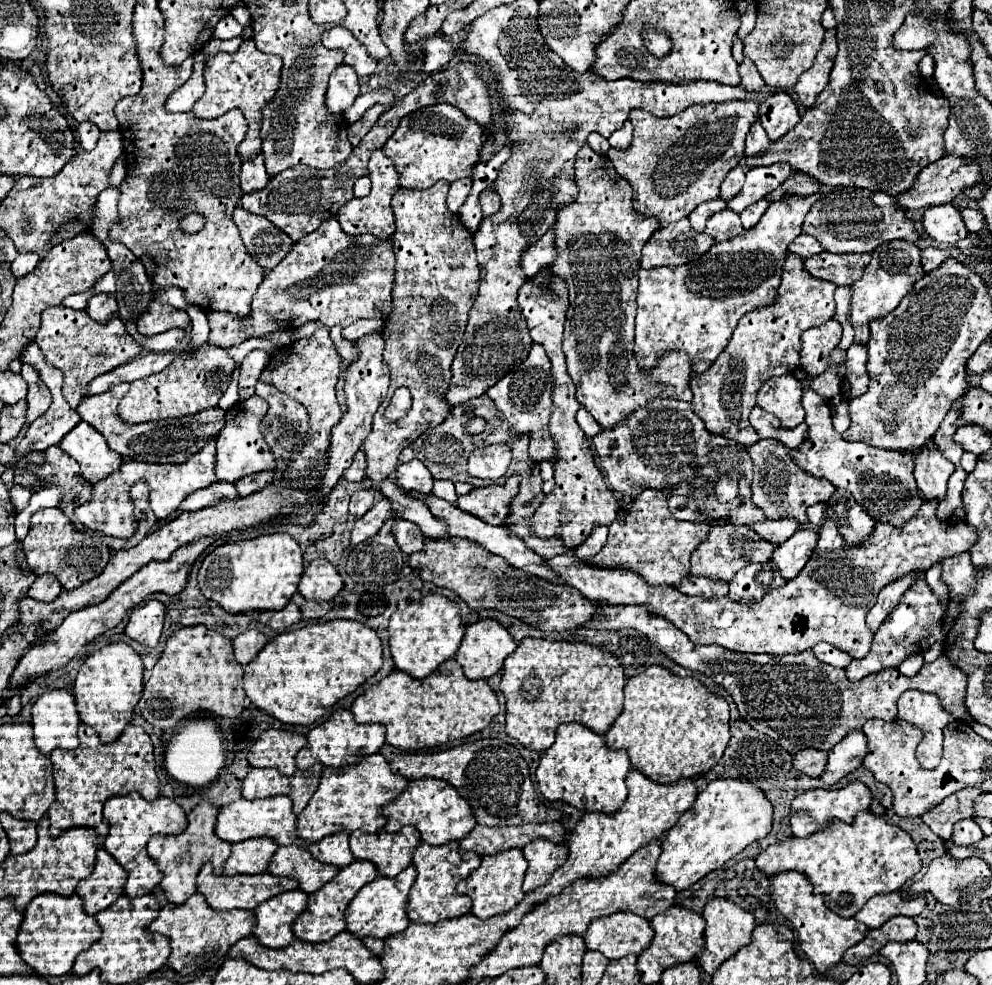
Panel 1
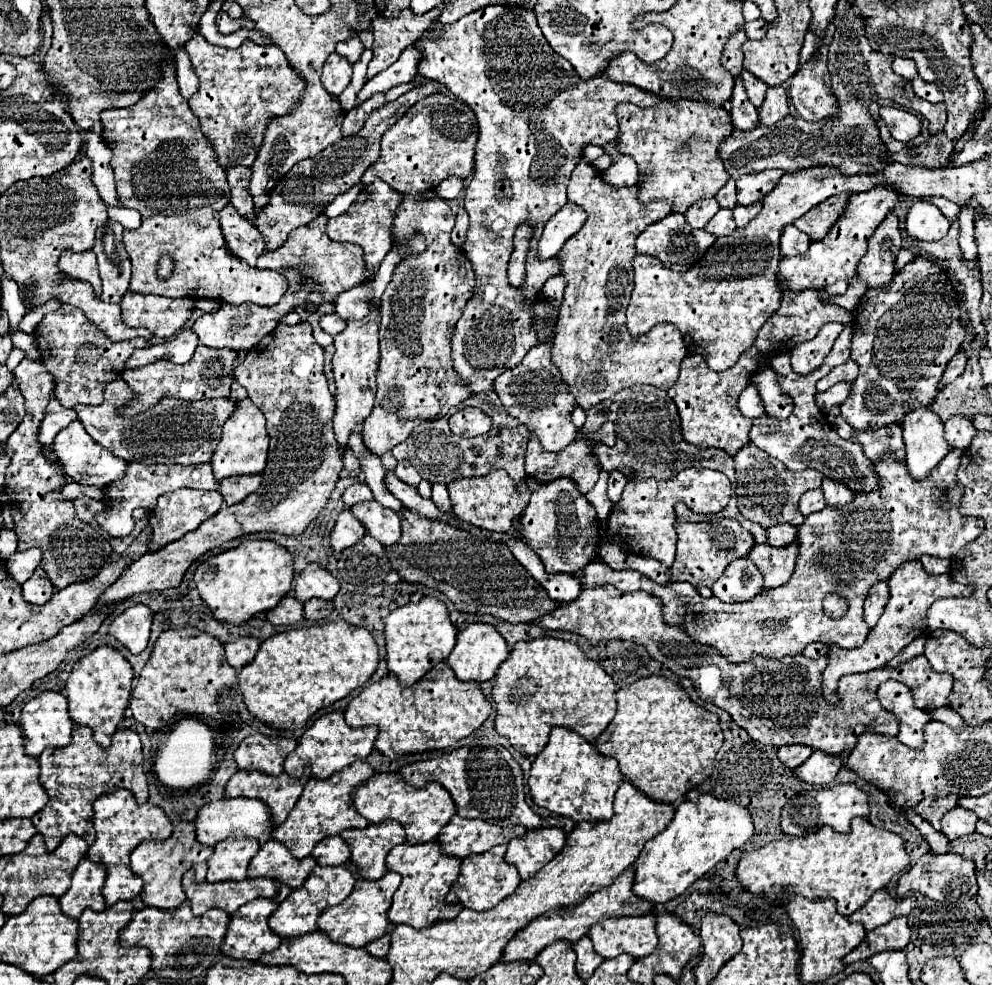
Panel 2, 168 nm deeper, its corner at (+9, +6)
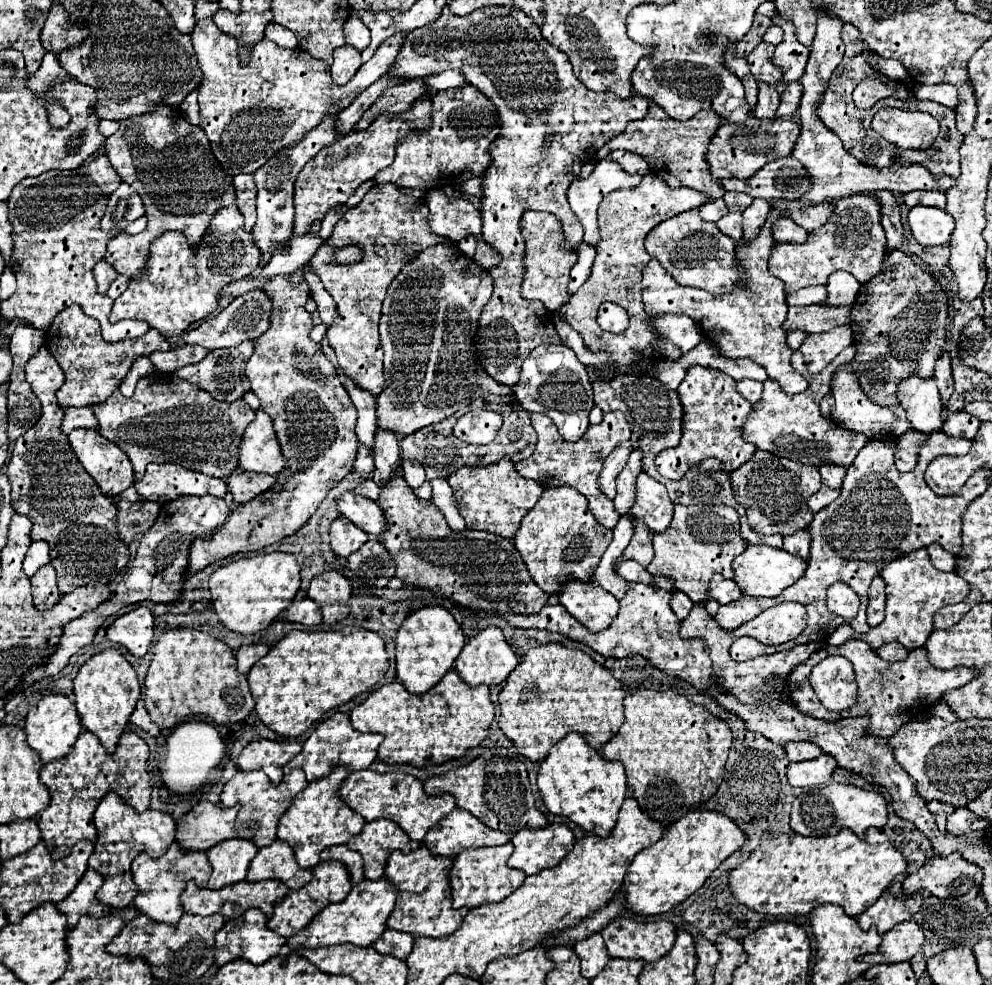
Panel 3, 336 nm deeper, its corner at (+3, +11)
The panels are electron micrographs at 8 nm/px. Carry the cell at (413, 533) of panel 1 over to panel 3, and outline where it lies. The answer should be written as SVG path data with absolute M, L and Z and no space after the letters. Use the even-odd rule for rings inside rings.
M345 492L337 498L337 508L341 516L345 516L371 536L381 536L387 528L387 516L383 516L379 504L363 496Z

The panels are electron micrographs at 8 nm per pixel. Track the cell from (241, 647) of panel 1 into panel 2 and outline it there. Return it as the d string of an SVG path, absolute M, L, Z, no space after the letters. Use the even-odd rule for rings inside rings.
M239 637L237 641L233 643L227 643L225 645L225 657L227 657L227 663L235 669L241 669L243 665L251 663L253 657L257 655L259 651L259 641L255 637Z

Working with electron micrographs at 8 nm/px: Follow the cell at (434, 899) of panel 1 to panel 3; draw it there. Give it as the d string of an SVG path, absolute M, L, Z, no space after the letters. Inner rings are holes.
M419 846L417 850L411 850L409 854L393 852L385 866L385 878L391 880L397 890L397 904L391 912L387 926L393 930L409 932L413 936L429 936L429 938L441 938L453 934L461 920L463 910L455 910L451 906L451 886L449 886L449 870L451 870L453 858L447 856L435 856L425 846Z

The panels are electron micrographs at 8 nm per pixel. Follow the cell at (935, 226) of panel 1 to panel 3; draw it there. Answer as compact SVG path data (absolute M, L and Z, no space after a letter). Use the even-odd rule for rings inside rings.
M915 206L909 210L909 228L923 246L945 244L951 238L953 226L953 218L941 208Z

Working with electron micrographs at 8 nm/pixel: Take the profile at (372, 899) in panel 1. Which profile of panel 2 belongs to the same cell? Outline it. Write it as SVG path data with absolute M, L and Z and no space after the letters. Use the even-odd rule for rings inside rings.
M385 873L377 881L359 879L355 883L355 889L351 891L351 895L343 903L339 903L335 907L327 907L321 913L321 917L317 919L317 929L321 933L325 933L333 943L349 945L355 949L369 945L369 941L373 941L389 931L387 913L391 907L391 897L399 887L399 881L401 881L401 875L397 875L397 873Z

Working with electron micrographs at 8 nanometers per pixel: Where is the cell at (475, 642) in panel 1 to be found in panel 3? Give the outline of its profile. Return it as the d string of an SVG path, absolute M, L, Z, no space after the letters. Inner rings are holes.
M491 626L491 628L485 628L467 640L467 644L463 646L461 654L455 660L455 670L459 672L461 680L467 682L469 686L479 686L479 684L493 686L493 684L501 684L517 664L519 664L519 656L507 644L503 630Z

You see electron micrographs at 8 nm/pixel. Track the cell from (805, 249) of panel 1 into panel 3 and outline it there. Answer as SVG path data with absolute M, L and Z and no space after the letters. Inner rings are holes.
M781 218L773 224L773 238L777 242L803 244L803 242L807 242L809 232L805 232L805 228L799 228L791 218Z

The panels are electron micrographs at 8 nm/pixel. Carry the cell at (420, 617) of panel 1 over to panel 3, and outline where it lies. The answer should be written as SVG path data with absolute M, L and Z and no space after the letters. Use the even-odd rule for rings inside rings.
M423 606L407 620L403 620L397 640L395 640L395 660L397 660L397 680L413 694L427 692L443 674L453 666L461 648L465 646L465 634L461 632L455 618L443 606Z

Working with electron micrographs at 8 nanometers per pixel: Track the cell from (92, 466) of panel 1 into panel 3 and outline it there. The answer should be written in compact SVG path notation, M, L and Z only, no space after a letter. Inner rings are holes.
M77 428L69 434L69 442L71 442L71 448L73 448L77 460L83 464L85 472L99 484L99 488L105 494L119 494L133 484L135 478L133 478L133 468L131 468L131 462L127 458L127 454L117 444L103 438L97 430Z

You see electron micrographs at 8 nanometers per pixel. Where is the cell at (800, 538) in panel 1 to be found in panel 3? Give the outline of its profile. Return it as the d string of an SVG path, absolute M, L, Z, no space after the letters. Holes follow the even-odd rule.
M751 544L743 554L733 562L735 582L741 586L747 596L779 596L787 586L795 584L805 574L807 562L799 556L793 556L785 550L777 550L763 544Z

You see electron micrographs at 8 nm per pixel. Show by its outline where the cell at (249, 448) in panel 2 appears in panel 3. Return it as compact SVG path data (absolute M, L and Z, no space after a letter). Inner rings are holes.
M255 410L255 420L245 428L243 444L239 448L239 468L277 474L283 466L285 460L281 456L271 418L263 410Z

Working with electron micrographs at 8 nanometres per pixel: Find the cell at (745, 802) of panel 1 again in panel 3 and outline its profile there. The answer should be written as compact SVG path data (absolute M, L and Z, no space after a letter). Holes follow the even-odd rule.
M691 810L687 816L671 824L661 840L653 846L641 850L625 876L623 888L627 894L627 904L637 914L663 914L673 906L681 904L687 896L691 896L703 882L711 876L719 864L743 848L747 836L743 830L731 820L727 814L715 810Z

